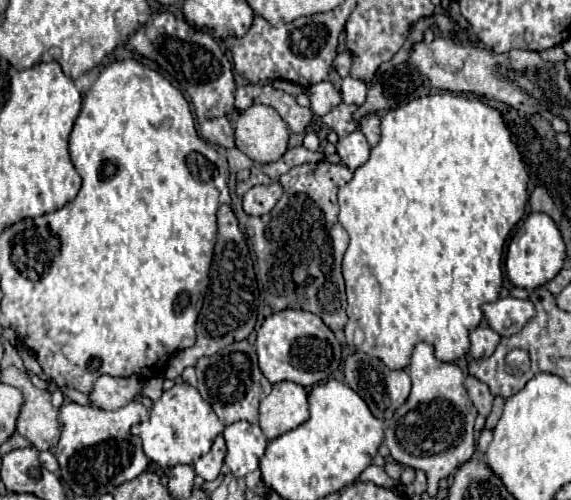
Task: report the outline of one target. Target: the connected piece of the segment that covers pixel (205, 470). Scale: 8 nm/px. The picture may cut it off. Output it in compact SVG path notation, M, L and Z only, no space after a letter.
M217 436L215 442L213 442L213 446L211 446L211 450L193 464L195 474L201 476L203 480L215 480L219 476L219 472L221 472L225 454L227 454L225 440L223 440L223 436Z

